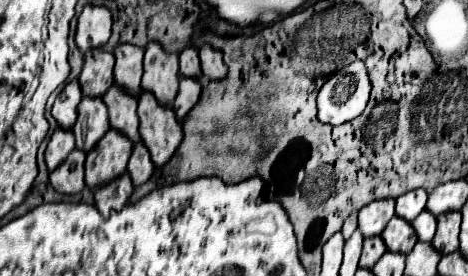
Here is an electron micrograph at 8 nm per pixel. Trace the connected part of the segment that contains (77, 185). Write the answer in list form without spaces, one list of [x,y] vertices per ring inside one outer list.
[[[73,150],[67,156],[67,162],[63,162],[53,174],[51,174],[51,184],[57,192],[61,194],[77,194],[85,188],[83,182],[83,162],[85,162],[85,152]]]

